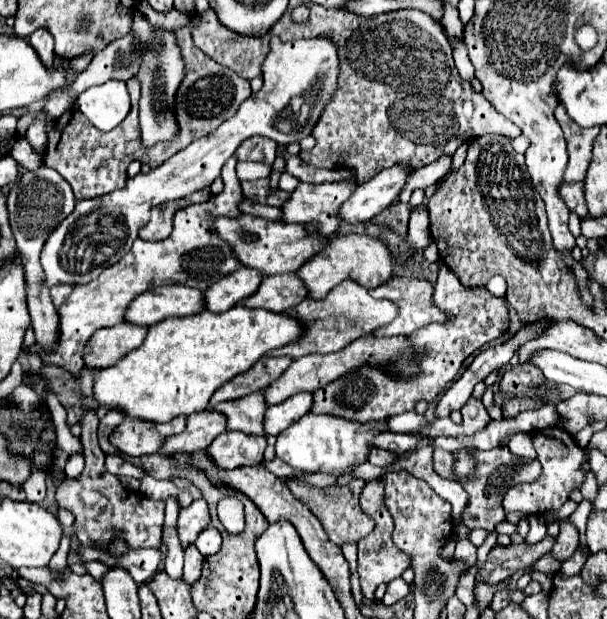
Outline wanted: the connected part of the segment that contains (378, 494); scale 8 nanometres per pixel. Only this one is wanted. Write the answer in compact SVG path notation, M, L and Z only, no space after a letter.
M370 480L370 482L366 484L366 488L362 490L362 496L360 496L360 506L362 506L362 510L364 510L366 514L370 514L370 516L374 518L374 522L376 522L374 532L370 532L366 538L358 540L360 584L362 584L362 590L368 592L368 600L374 600L374 590L376 590L382 582L388 584L390 580L402 576L402 572L404 572L404 570L410 566L410 562L412 562L412 558L410 558L406 552L402 552L402 550L398 550L398 548L394 546L394 542L392 541L394 521L390 512L388 512L388 508L384 506L382 496L384 496L384 484L382 484L382 480L378 480L378 482L376 482L376 480Z

